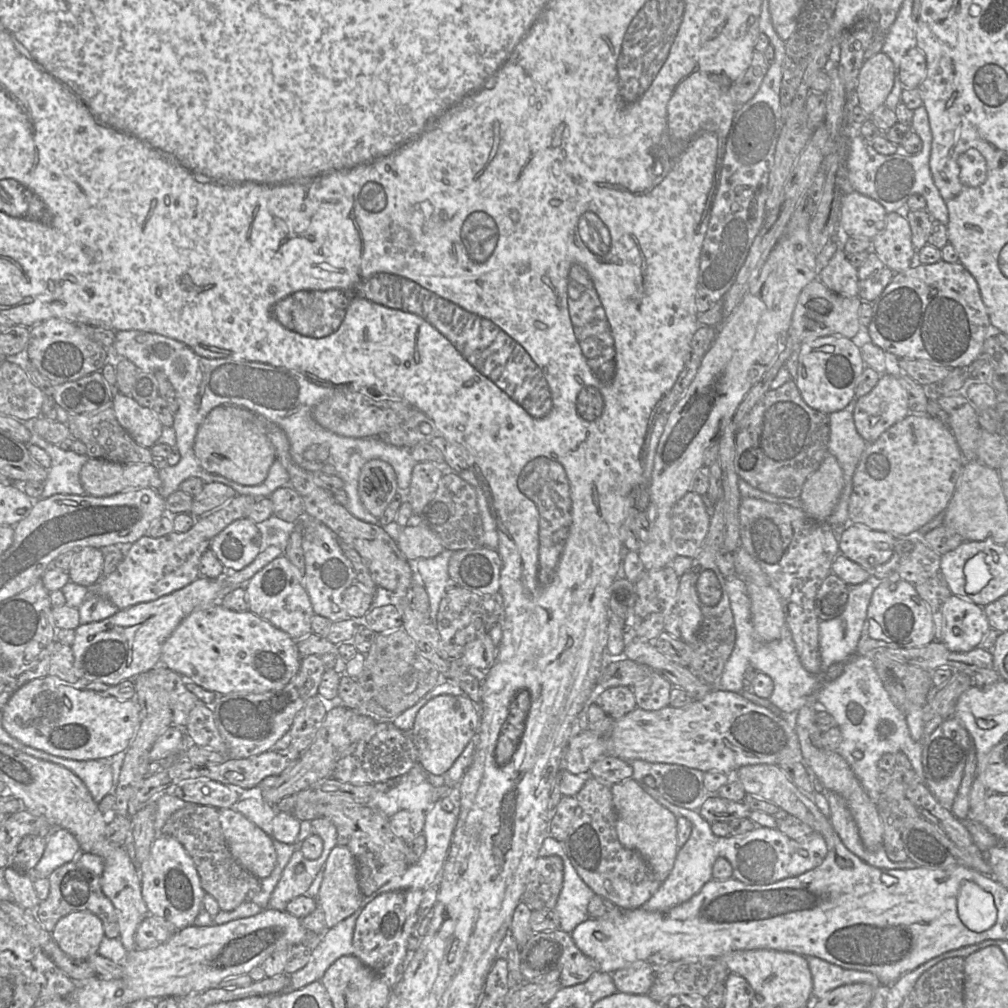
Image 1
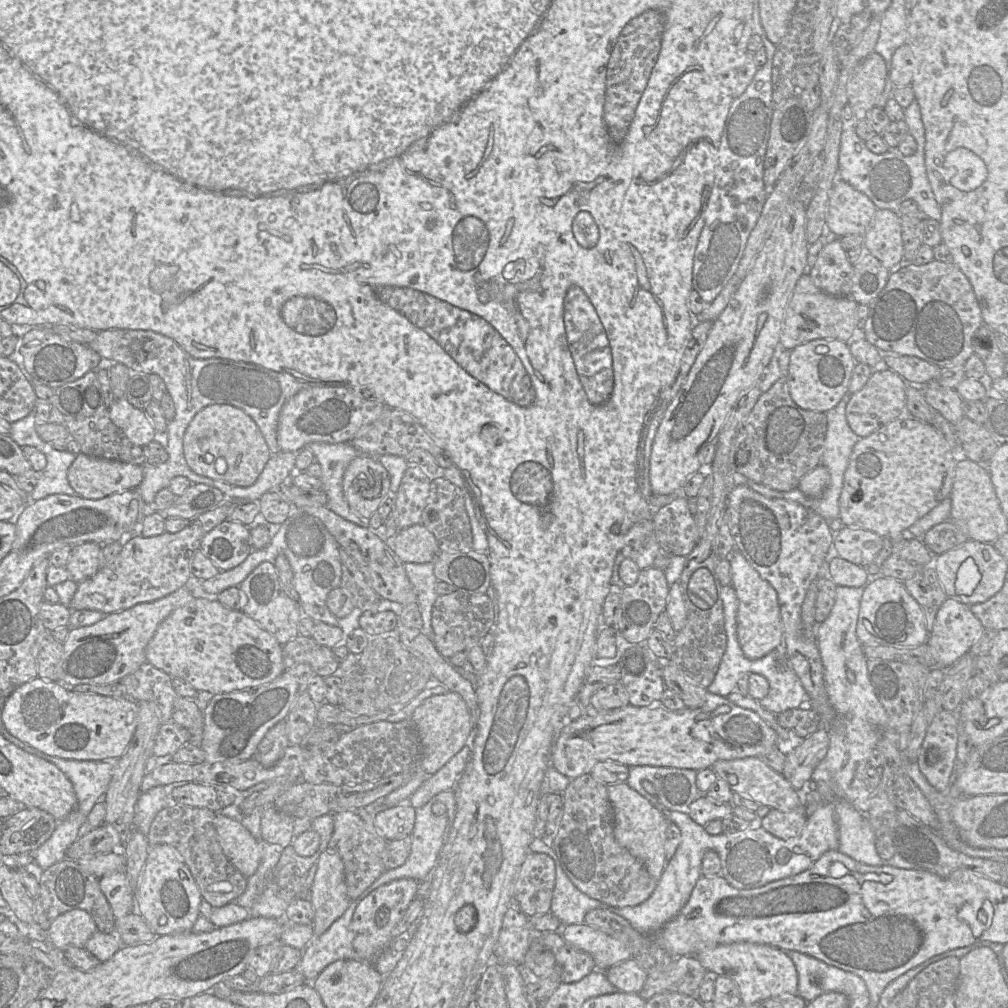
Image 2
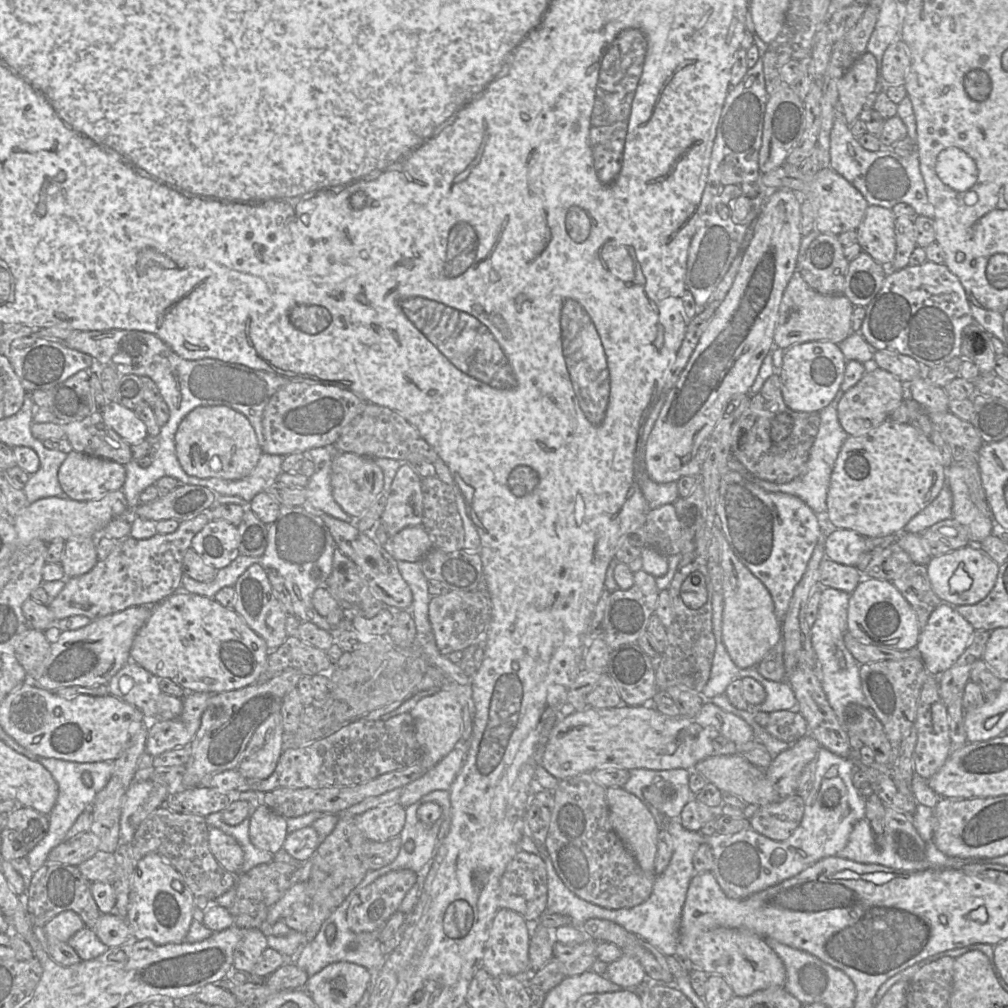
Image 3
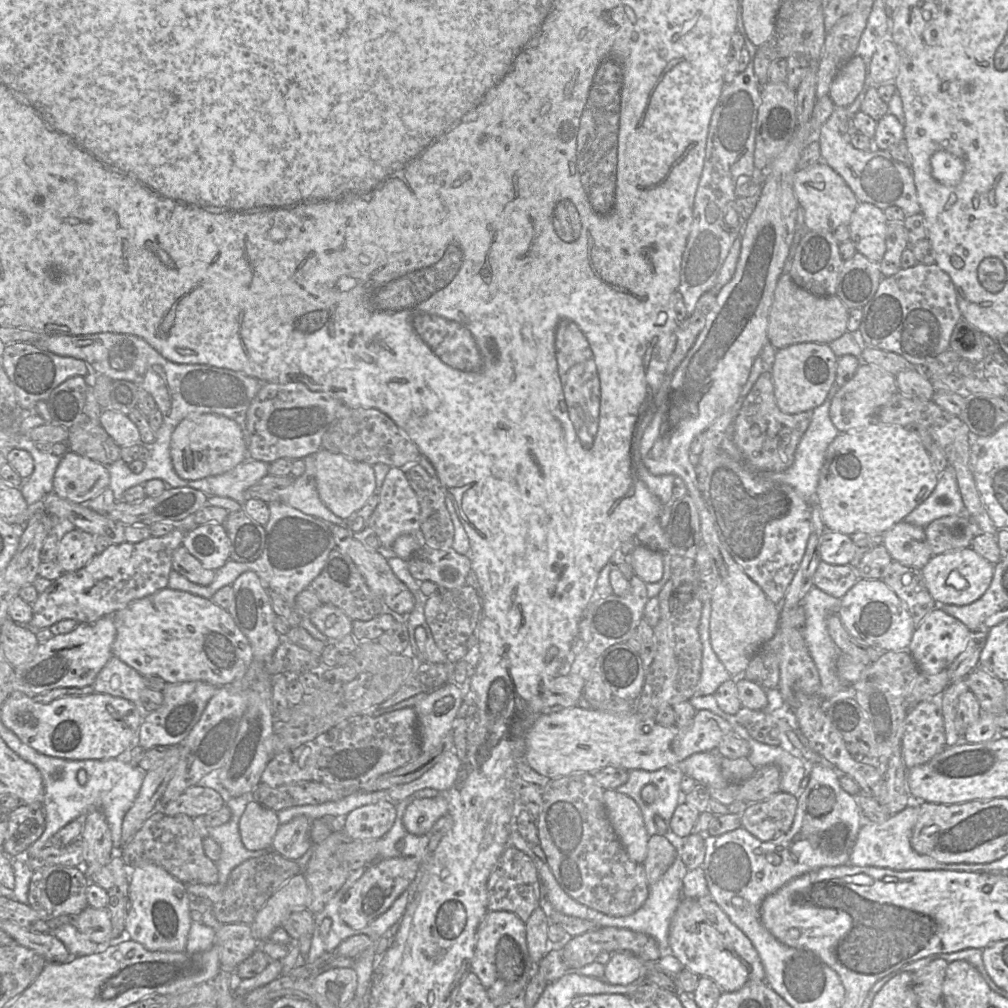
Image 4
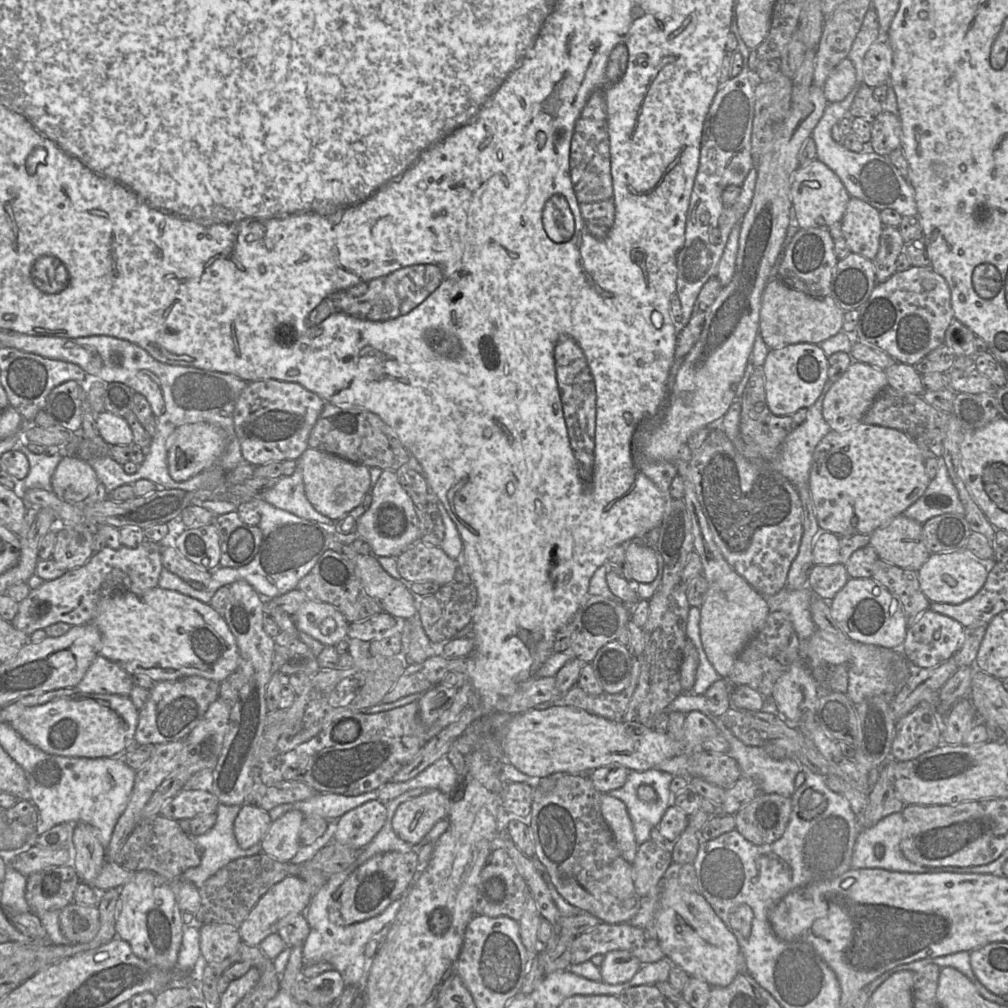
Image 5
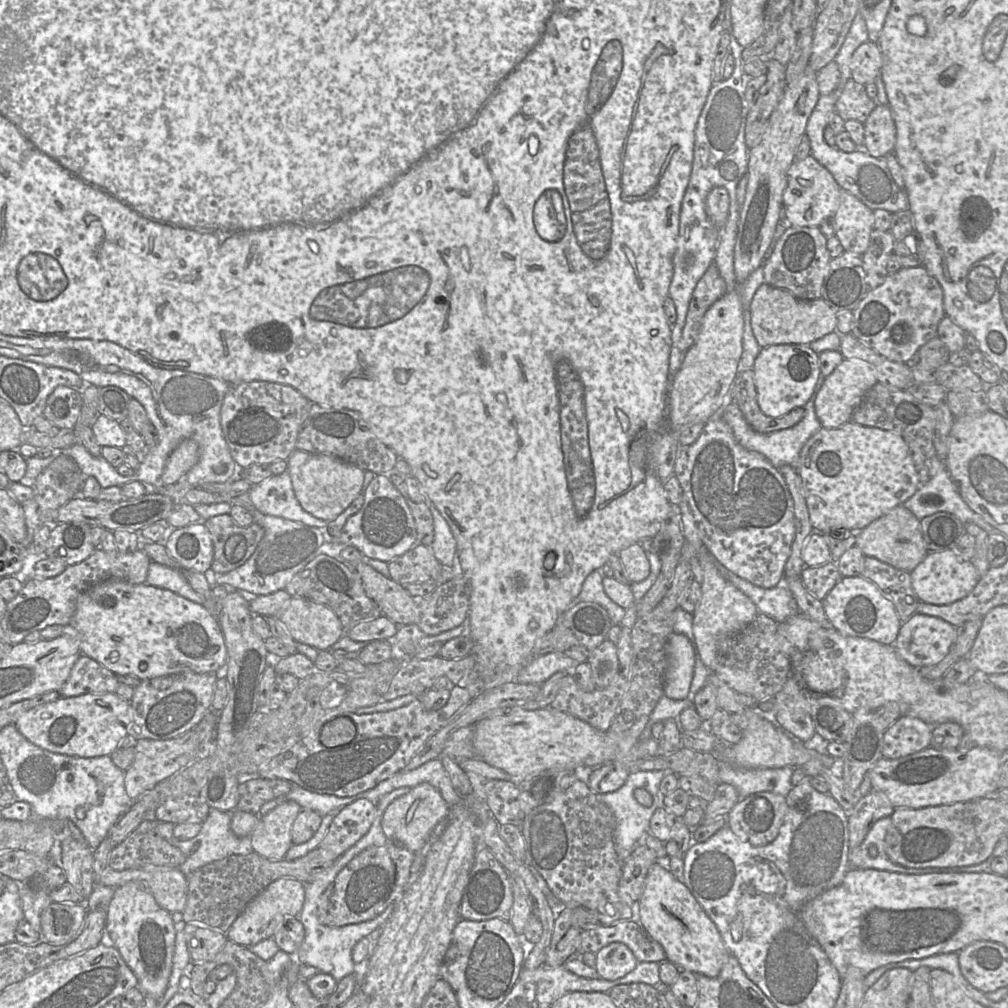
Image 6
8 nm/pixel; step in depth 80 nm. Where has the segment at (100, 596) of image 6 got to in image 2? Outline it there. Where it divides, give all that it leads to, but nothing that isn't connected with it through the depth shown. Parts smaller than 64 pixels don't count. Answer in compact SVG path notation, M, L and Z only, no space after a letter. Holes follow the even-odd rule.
M194 598L173 611L158 626L146 647L147 662L173 679L180 679L212 695L254 688L271 682L285 670L282 645L257 621L242 611L222 605L216 599Z

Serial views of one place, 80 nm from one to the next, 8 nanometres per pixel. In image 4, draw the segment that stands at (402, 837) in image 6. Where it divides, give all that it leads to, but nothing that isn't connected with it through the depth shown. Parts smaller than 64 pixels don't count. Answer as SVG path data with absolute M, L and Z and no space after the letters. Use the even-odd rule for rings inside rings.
M446 794L415 800L405 810L403 825L411 834L425 835L447 812Z

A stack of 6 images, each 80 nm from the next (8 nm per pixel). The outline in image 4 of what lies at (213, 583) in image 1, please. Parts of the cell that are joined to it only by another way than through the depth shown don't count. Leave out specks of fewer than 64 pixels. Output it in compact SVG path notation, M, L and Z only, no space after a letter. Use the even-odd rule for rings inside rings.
M112 616L94 622L79 624L73 631L53 636L39 643L30 657L14 667L13 692L34 697L54 689L91 686L98 673L112 658L112 645L116 638L116 626Z

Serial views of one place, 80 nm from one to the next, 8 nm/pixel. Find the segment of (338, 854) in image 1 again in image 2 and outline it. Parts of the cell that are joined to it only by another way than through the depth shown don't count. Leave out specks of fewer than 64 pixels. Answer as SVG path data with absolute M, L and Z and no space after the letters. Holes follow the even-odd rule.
M332 849L321 853L317 871L307 899L314 909L312 922L315 937L320 937L348 909L351 899L348 896L344 877L344 864Z

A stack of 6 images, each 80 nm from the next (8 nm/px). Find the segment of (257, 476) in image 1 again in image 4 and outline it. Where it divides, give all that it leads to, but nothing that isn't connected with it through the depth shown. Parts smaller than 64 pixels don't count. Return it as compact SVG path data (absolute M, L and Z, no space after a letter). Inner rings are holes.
M190 415L178 424L172 434L171 459L175 472L184 480L224 474L248 459L244 429L222 415Z

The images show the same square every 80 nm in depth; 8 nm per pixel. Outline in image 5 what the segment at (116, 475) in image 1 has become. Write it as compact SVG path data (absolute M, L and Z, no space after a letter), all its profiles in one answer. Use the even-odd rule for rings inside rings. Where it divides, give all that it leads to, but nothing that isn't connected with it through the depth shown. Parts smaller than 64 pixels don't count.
M76 455L65 456L51 479L52 491L62 500L81 504L100 481L91 465Z

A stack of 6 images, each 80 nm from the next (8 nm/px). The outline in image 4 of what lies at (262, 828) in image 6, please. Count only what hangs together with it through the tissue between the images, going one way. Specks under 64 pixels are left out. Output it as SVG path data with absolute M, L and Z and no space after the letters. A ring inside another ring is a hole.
M303 815L280 824L274 836L271 850L289 860L297 861L313 847L310 827L310 820Z

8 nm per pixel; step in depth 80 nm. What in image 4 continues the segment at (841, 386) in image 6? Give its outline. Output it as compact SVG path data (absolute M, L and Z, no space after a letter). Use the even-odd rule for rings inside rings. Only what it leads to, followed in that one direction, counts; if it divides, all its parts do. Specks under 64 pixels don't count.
M862 362L853 377L834 395L829 415L840 432L864 427L876 419L878 411L898 392L896 378L882 368Z

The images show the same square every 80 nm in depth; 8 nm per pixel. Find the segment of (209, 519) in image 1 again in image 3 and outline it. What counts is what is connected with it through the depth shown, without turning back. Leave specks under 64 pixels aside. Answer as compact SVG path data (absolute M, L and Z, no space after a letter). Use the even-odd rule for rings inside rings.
M199 514L180 522L173 533L141 540L127 537L117 542L109 556L88 573L65 581L64 588L48 605L50 610L57 620L82 615L94 621L131 607L159 603L181 588L185 553L193 537L209 522L205 514Z

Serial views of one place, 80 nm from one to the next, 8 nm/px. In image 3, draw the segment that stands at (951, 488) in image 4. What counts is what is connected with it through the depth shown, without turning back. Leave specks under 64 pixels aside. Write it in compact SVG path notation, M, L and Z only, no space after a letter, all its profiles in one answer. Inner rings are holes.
M948 484L943 486L939 495L921 512L914 516L904 530L922 534L932 525L952 517L953 495Z

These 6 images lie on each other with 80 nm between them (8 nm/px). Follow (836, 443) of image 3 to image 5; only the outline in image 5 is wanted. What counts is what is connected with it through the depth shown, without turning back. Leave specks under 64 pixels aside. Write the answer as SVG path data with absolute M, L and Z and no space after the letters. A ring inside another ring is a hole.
M821 393L808 408L806 420L786 437L779 456L773 461L767 461L773 470L795 487L808 485L815 448L832 431L822 413L825 395Z

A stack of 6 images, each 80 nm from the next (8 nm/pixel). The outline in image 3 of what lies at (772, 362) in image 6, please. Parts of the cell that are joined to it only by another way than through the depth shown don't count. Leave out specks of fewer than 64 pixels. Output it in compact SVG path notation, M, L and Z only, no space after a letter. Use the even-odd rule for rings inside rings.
M816 340L785 350L779 374L785 404L797 412L820 412L832 402L843 381L847 360L841 349L836 343Z

